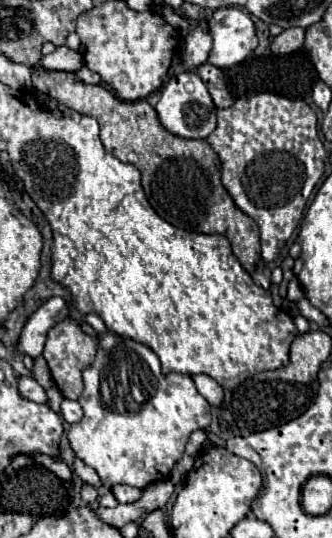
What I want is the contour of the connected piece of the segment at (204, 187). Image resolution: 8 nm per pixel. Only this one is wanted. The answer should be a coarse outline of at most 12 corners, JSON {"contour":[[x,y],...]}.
{"contour":[[57,73],[53,97],[95,117],[171,225],[229,235],[247,273],[259,227],[205,139],[171,135],[147,99]]}

